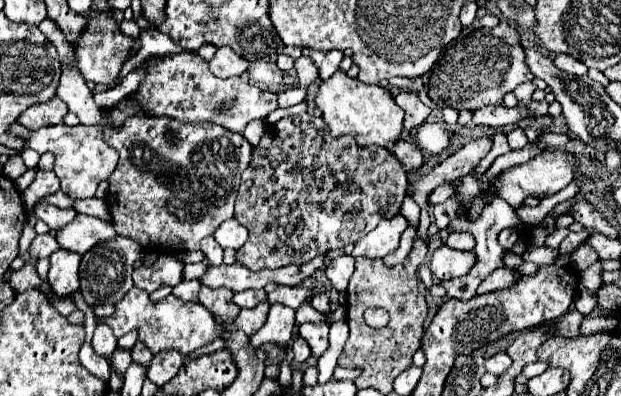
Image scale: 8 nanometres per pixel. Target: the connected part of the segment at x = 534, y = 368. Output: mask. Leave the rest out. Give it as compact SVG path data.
M531 362L531 364L523 366L521 374L527 376L527 378L533 378L533 376L539 376L539 374L541 374L543 370L547 370L547 368L549 368L549 364L545 364L545 362Z

